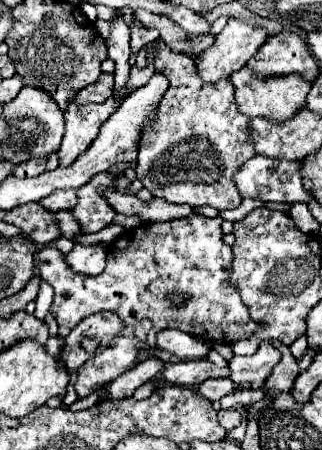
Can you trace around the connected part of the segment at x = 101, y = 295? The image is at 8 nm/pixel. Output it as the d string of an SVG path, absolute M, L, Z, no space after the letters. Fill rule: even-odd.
M192 215L168 223L140 225L134 231L128 231L128 235L122 235L122 250L108 249L106 271L100 273L100 277L74 273L66 265L64 253L56 247L44 247L38 251L38 273L54 287L54 303L50 311L56 315L60 337L66 337L84 317L98 311L114 311L126 323L126 329L114 343L110 343L108 351L96 353L78 369L74 387L80 399L146 359L148 355L142 351L146 351L146 347L156 347L154 331L174 327L204 341L228 343L246 339L256 331L258 325L250 319L248 307L242 303L238 289L230 283L232 249L222 241L220 223L220 215L214 219ZM170 293L184 295L186 299L182 305L172 305ZM142 319L154 323L154 331L148 333L146 341L138 341L134 335L134 325Z

